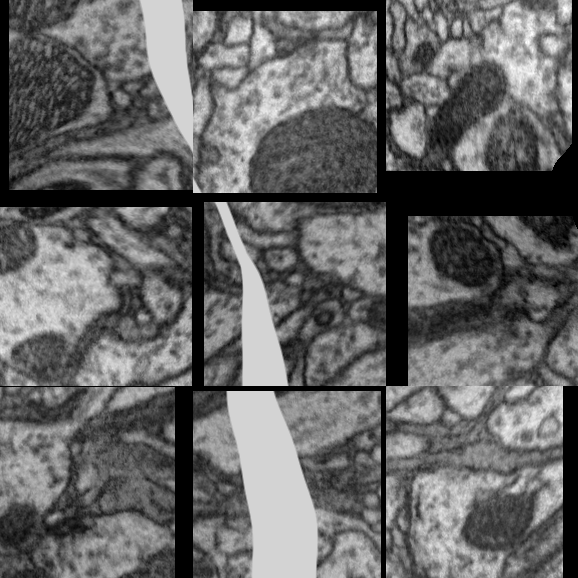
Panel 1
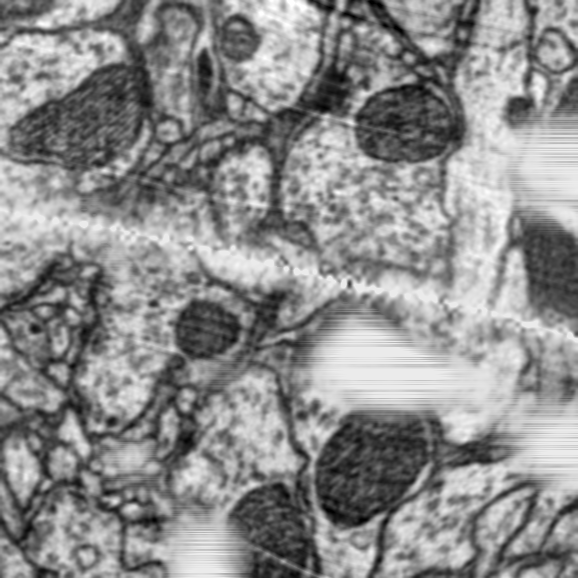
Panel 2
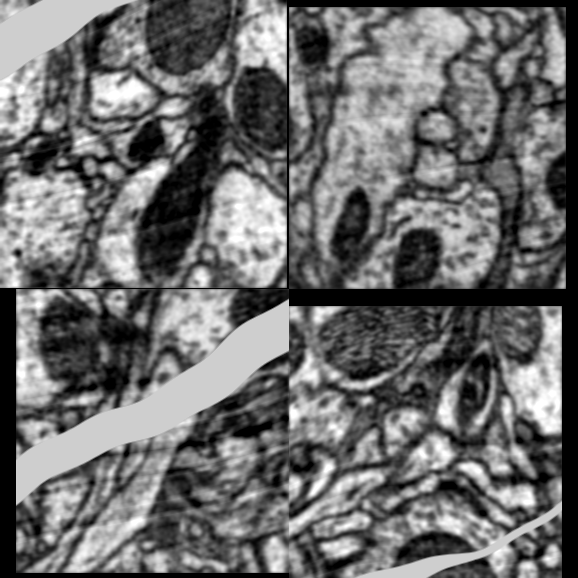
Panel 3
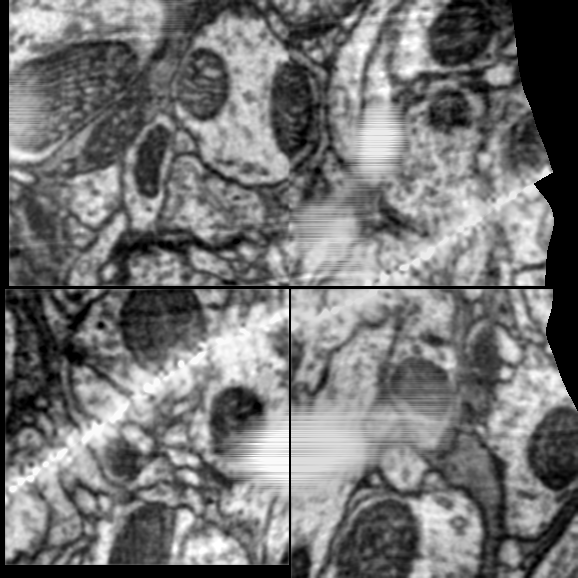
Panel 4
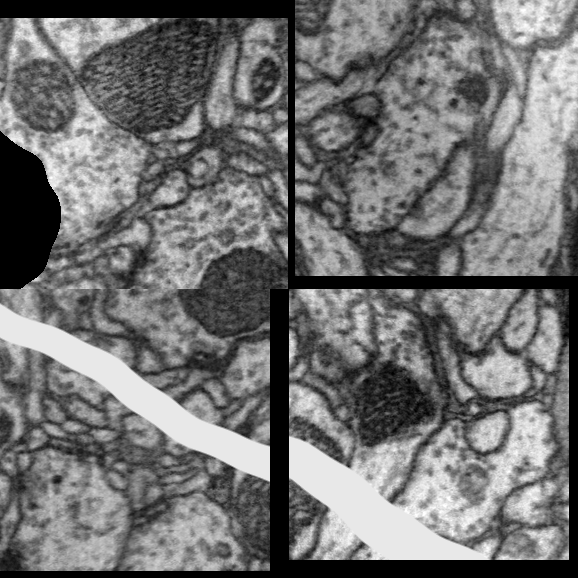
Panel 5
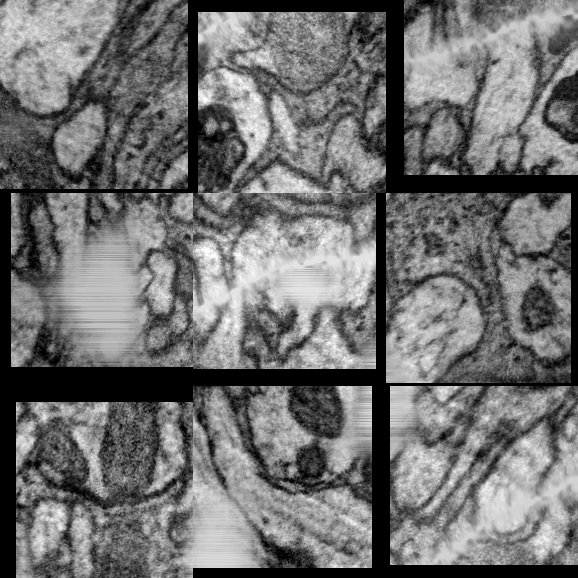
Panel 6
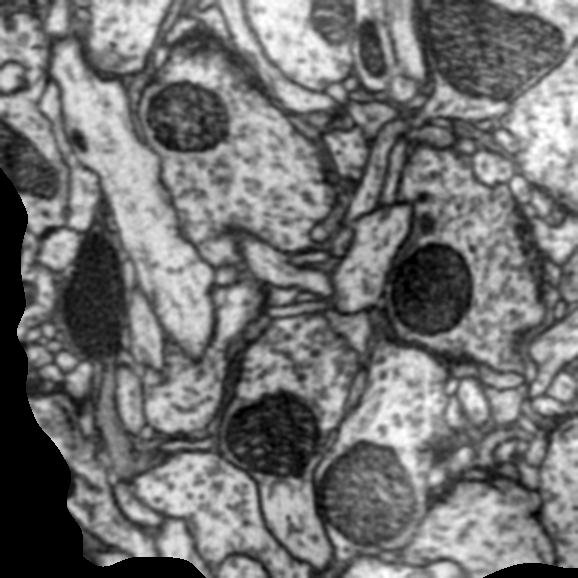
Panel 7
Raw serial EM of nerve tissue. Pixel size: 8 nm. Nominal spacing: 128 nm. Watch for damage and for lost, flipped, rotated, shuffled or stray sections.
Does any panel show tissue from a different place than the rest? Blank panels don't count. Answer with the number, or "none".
6

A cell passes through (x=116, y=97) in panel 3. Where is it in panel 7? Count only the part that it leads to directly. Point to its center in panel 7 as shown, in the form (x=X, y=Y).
(x=575, y=335)

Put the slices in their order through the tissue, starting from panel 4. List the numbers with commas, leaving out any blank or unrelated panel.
4, 3, 1, 5, 7, 2

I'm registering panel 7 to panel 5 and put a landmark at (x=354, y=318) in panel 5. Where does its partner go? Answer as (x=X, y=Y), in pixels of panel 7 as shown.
(x=326, y=353)

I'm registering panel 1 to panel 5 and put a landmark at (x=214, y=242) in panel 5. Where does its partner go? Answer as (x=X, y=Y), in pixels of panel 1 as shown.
(x=243, y=148)

